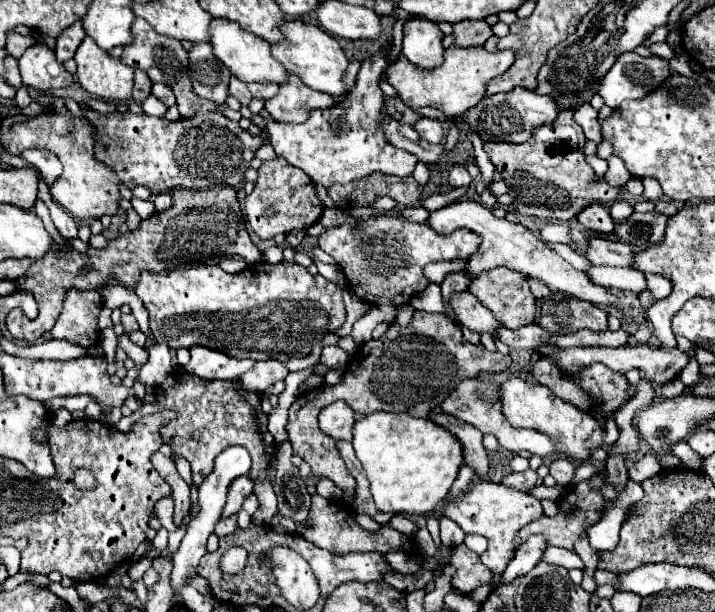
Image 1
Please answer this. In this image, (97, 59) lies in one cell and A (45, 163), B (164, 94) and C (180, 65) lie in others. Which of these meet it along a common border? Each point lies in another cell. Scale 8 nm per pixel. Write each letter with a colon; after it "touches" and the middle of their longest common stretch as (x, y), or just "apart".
A: apart
B: apart
C: touches (126, 64)

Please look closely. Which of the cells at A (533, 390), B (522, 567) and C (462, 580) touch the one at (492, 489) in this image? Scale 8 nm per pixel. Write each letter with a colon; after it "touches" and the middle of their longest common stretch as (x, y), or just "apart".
A: apart
B: touches (506, 566)
C: touches (487, 568)

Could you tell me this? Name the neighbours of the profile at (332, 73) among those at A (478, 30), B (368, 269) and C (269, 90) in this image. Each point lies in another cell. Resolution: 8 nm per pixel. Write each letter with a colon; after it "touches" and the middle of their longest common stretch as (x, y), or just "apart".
A: apart
B: apart
C: apart

